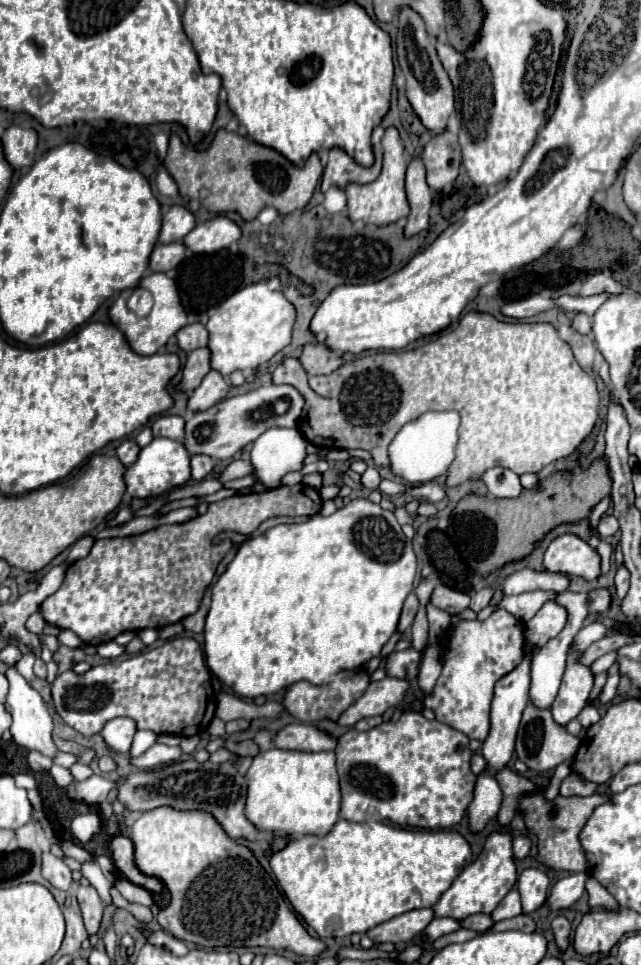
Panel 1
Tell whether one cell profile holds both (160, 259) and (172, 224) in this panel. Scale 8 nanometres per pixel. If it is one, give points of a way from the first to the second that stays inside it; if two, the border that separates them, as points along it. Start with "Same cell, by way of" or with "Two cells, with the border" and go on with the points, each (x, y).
Two cells, with the border (158, 243), (170, 244), (171, 242), (183, 241)

